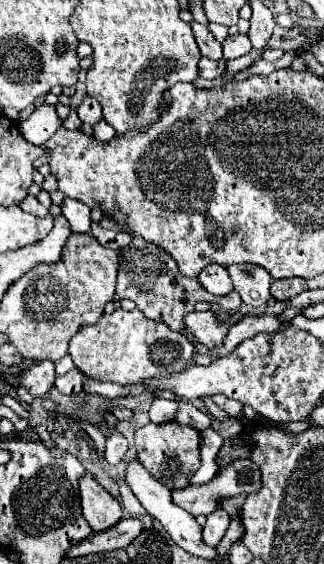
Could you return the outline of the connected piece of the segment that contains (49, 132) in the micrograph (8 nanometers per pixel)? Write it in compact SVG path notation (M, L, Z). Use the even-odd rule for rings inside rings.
M39 106L23 124L19 124L19 130L23 138L35 146L43 146L55 132L61 128L61 120L53 106Z

